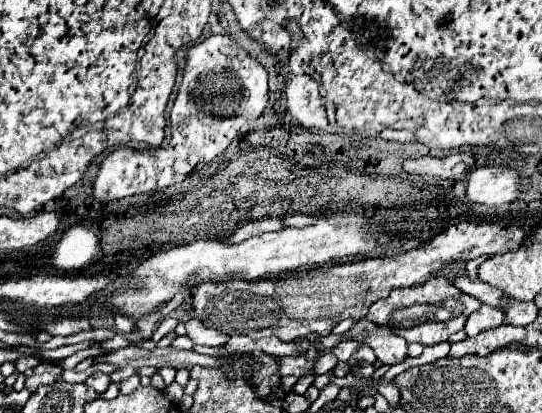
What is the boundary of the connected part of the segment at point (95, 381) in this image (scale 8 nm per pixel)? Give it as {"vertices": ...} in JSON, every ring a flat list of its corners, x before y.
{"vertices":[[96,372,96,374,92,374,84,384,88,384,88,386,92,386,98,394,102,394,102,392,106,392,106,388,108,388,108,384,110,384,110,378,108,378,108,374,102,374,102,372]]}

